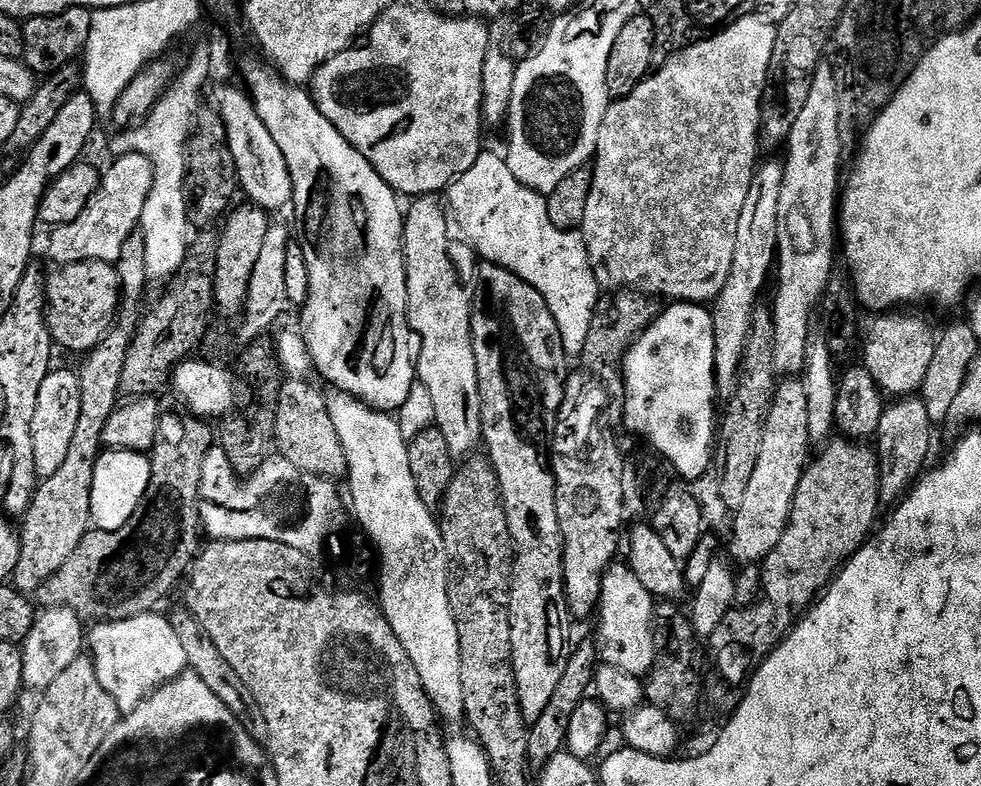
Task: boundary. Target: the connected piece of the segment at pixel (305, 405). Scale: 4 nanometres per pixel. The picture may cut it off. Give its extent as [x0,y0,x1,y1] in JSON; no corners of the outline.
[273,378,348,482]

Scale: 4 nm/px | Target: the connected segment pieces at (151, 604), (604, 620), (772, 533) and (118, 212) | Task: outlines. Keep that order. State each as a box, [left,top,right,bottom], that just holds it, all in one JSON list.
[[38,414,214,622],[598,563,658,677],[732,378,810,561],[48,152,152,265]]

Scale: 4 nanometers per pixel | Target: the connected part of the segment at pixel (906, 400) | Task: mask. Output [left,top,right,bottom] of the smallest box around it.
[874,395,934,497]

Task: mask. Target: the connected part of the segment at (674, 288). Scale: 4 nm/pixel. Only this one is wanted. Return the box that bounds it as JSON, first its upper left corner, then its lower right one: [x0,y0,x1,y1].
[582,14,776,305]

